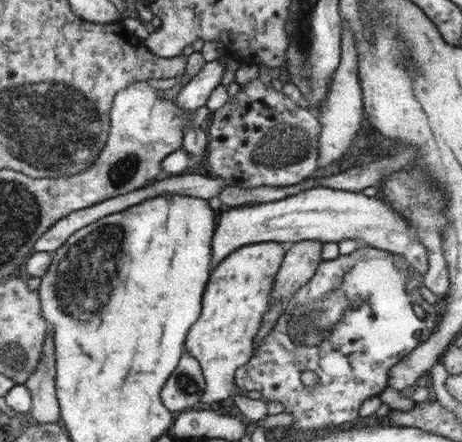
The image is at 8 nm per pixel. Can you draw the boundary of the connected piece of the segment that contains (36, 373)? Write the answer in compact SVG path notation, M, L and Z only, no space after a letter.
M48 329L38 366L23 384L31 394L30 416L38 423L53 423L58 418L54 398L54 346L54 335Z

